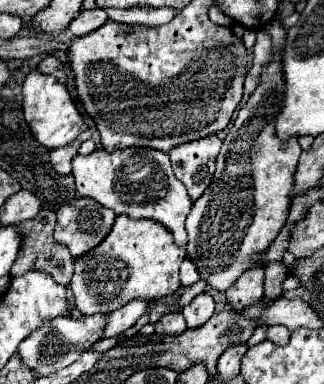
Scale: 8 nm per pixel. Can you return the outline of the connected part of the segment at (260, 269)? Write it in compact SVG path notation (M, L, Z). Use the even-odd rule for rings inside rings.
M252 264L252 268L248 268L248 272L244 272L244 276L240 276L226 290L226 298L234 310L246 308L246 306L250 306L262 298L264 274L266 274L266 264Z

